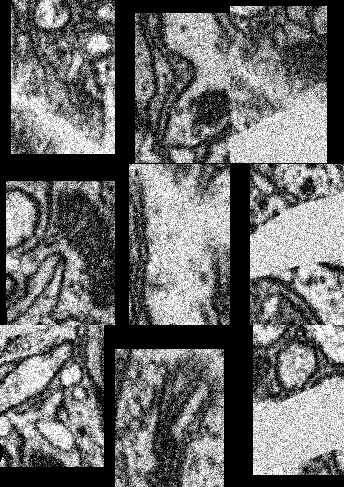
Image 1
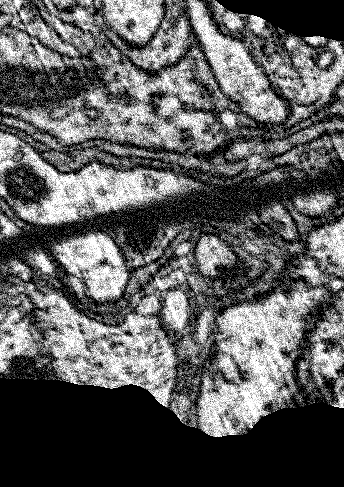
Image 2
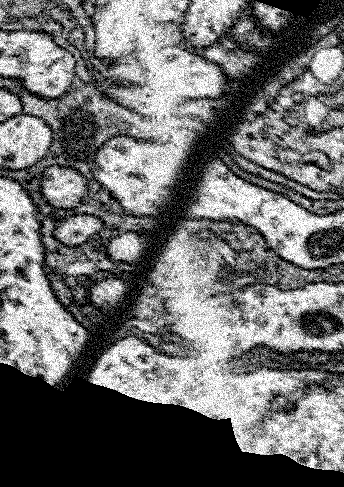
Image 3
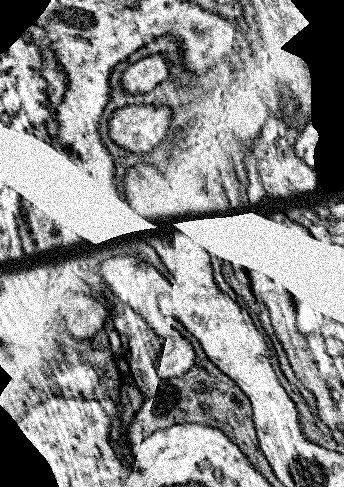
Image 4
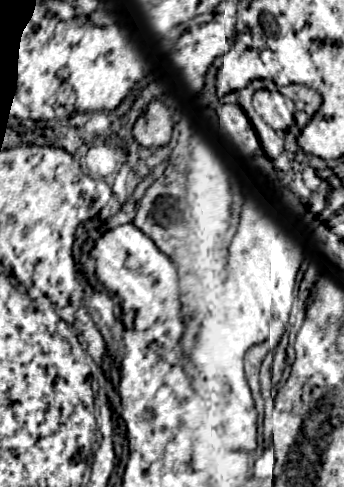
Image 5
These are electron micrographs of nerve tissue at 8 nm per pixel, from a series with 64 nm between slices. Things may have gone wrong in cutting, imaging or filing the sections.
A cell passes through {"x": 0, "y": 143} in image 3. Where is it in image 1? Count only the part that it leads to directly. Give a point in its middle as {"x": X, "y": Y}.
{"x": 265, "y": 325}

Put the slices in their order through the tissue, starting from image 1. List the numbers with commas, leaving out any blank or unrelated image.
1, 5, 2, 4, 3

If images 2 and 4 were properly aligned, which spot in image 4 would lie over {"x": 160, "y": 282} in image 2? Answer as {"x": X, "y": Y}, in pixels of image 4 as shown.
{"x": 117, "y": 380}

